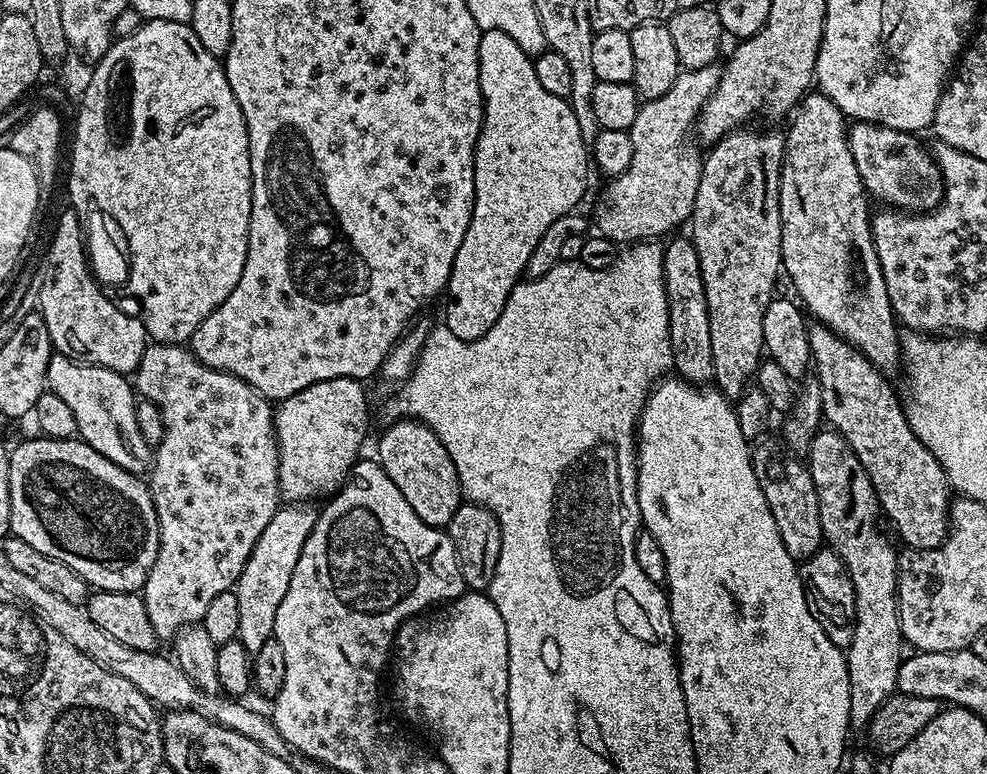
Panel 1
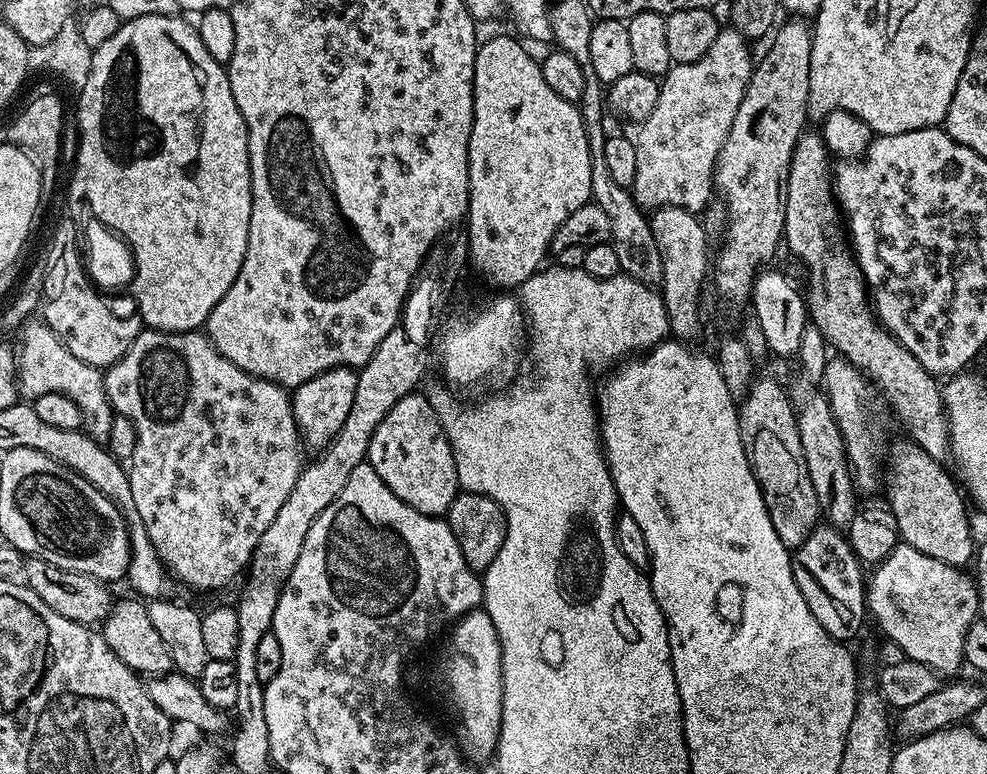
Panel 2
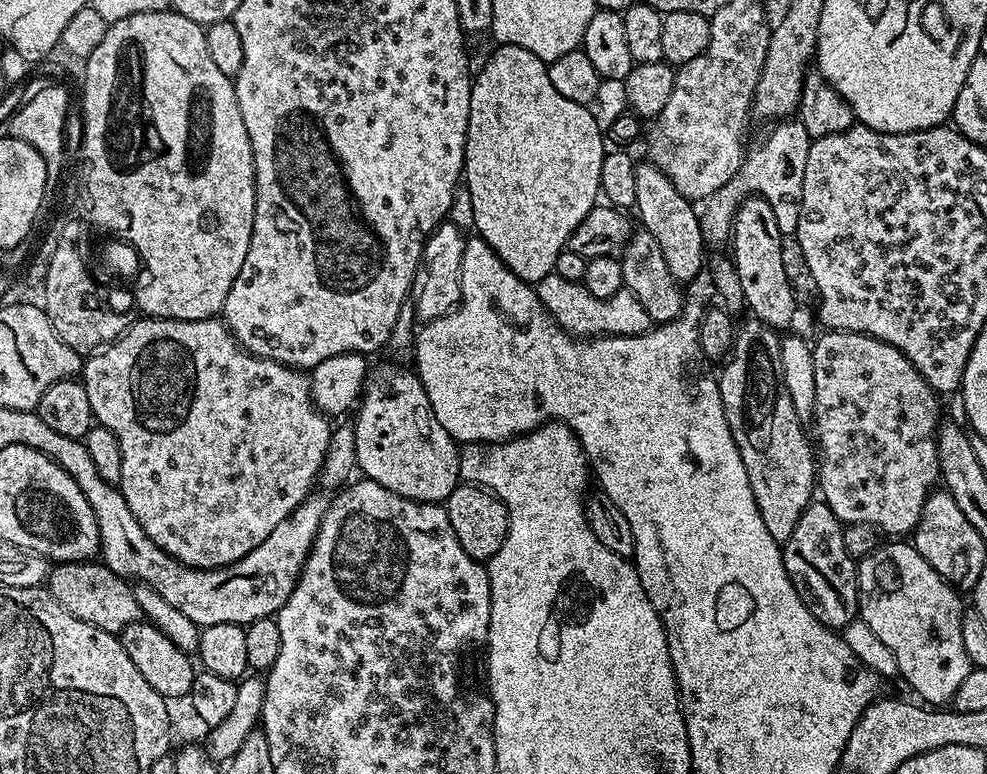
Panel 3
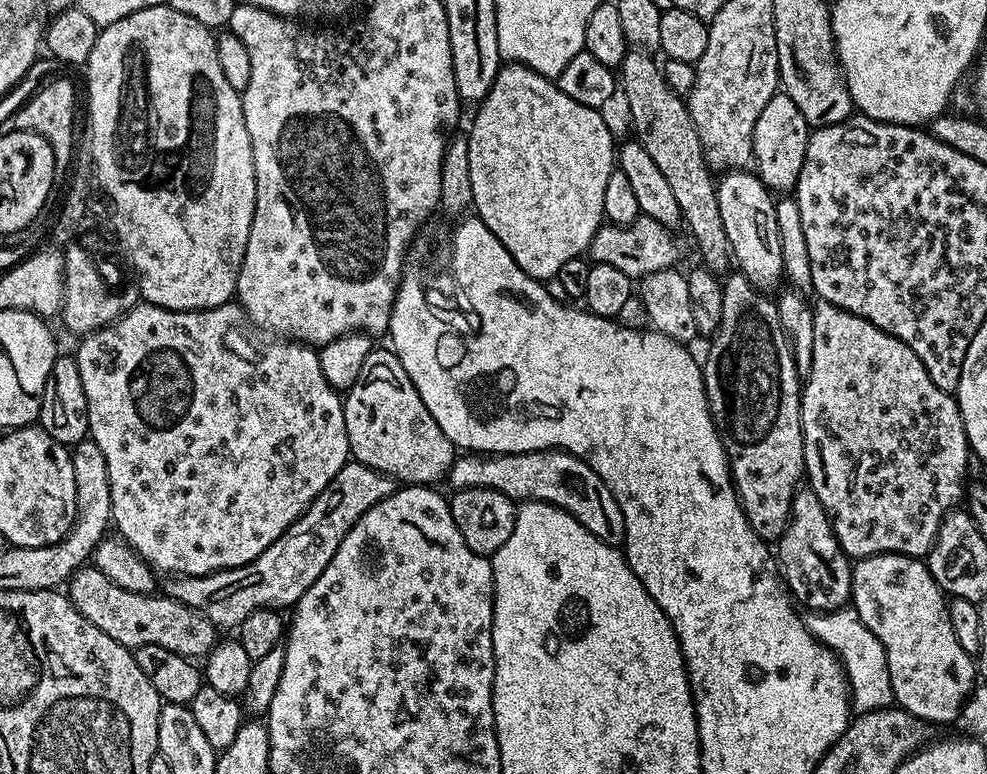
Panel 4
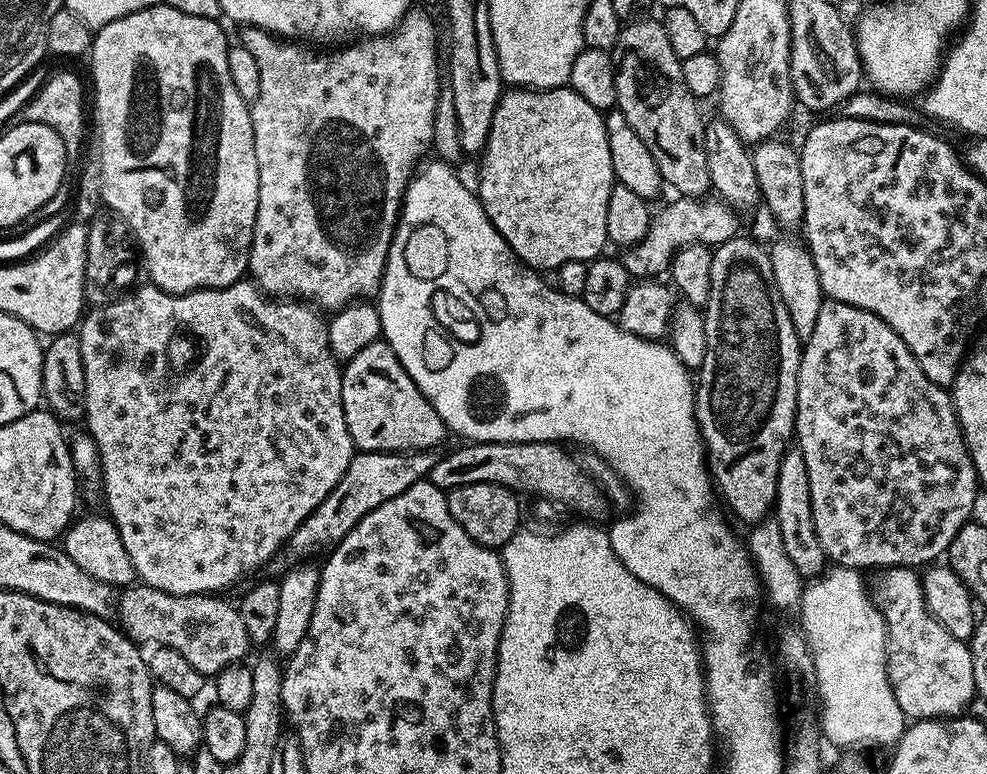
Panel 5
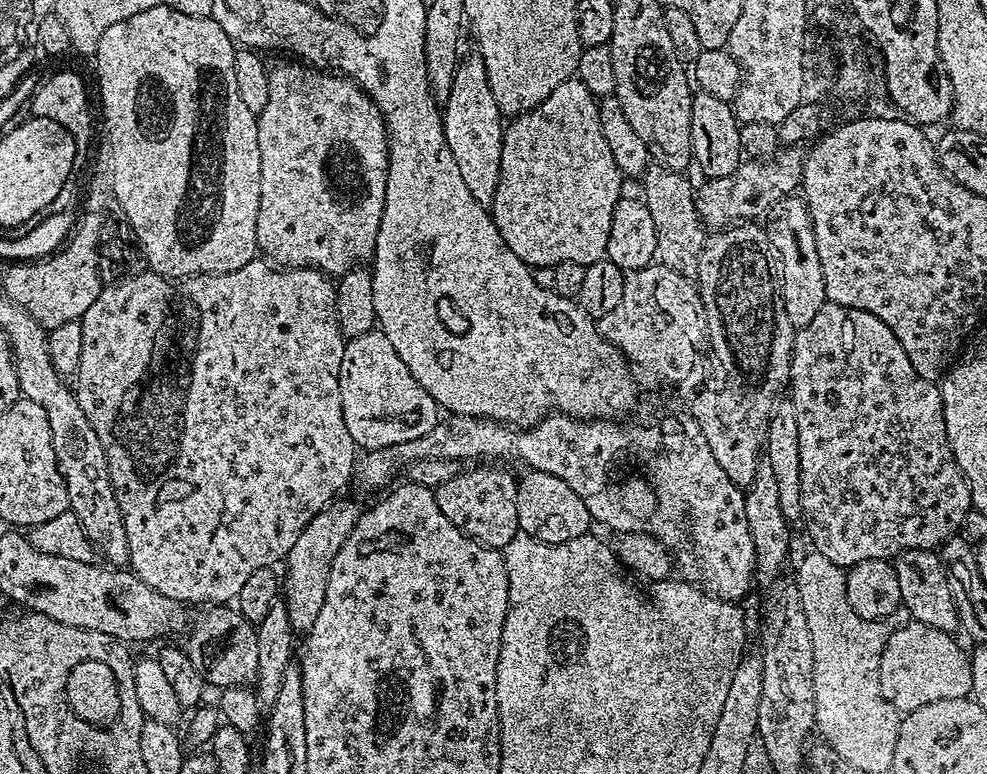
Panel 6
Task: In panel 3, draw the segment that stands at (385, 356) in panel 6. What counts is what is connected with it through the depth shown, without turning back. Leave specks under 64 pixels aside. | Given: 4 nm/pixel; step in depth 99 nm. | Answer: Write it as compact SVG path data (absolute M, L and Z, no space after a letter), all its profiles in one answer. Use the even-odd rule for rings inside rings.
M392 364L373 367L354 415L356 467L378 486L420 504L439 504L461 483L461 449L438 422L415 371L403 372Z

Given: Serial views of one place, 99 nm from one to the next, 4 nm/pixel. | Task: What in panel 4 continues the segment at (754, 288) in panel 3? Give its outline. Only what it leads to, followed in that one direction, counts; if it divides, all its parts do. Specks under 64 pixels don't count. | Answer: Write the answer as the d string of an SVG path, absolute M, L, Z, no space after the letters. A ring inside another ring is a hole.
M728 170L721 176L716 185L718 208L721 210L726 237L729 238L731 255L737 265L740 263L739 271L753 286L772 290L768 288L778 287L784 276L782 242L778 239L773 193L752 170Z

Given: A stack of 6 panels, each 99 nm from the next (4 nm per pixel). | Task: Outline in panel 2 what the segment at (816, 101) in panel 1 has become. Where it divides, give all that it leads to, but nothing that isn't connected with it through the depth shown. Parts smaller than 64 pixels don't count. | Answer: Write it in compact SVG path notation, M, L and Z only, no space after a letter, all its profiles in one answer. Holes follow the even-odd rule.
M805 134L794 146L792 161L788 171L788 182L784 193L784 234L783 243L794 255L800 256L802 263L808 267L812 275L812 285L806 288L806 307L811 323L822 330L824 339L833 349L836 348L843 359L849 360L859 372L863 372L873 385L882 393L883 401L893 408L898 419L904 423L908 430L911 443L916 444L930 458L944 462L949 459L952 450L952 431L948 428L948 415L944 413L944 394L937 377L933 376L910 354L910 350L902 347L897 340L880 325L880 321L870 311L870 297L856 265L855 255L850 251L849 245L840 241L840 228L836 225L838 220L838 205L834 199L834 180L830 175L830 153L824 144L823 135Z

